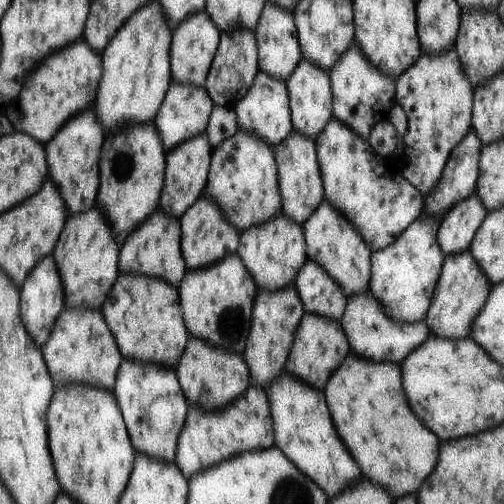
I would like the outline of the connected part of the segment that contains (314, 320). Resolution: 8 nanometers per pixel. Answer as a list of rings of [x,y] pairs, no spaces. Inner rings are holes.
[[[305,312],[298,324],[298,330],[294,334],[294,344],[290,348],[285,373],[302,380],[302,384],[306,382],[306,384],[312,384],[322,390],[324,384],[328,382],[328,376],[332,374],[332,370],[336,370],[340,360],[350,353],[350,343],[346,333],[342,330],[341,322]]]

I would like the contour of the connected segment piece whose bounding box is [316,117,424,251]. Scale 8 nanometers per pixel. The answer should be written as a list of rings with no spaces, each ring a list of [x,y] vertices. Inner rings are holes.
[[[332,117],[316,138],[318,164],[324,185],[324,200],[350,220],[371,251],[394,244],[424,210],[423,194],[403,177],[402,165],[376,154],[367,140],[344,122]]]

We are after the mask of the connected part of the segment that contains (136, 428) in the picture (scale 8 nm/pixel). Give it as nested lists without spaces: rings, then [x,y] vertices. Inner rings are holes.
[[[132,361],[132,364],[124,364],[122,384],[120,384],[120,370],[118,370],[114,394],[122,408],[134,448],[150,456],[172,462],[178,450],[176,442],[186,422],[189,405],[176,376],[176,370],[150,364],[150,362],[142,364],[142,362]]]

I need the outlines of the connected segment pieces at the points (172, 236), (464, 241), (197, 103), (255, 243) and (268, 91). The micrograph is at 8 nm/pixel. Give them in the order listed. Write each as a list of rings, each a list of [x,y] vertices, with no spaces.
[[[162,208],[152,212],[120,247],[120,270],[126,274],[145,274],[150,278],[160,278],[168,284],[172,284],[176,290],[180,288],[184,276],[186,276],[186,262],[182,256],[181,242],[181,220],[176,216],[166,214]]]
[[[474,191],[462,202],[456,202],[442,219],[438,228],[438,244],[444,256],[456,256],[470,248],[474,235],[484,219],[487,210]]]
[[[171,82],[168,92],[156,113],[154,124],[156,130],[162,138],[164,150],[170,152],[174,146],[182,144],[184,140],[190,140],[198,134],[202,134],[208,126],[209,116],[212,112],[214,102],[205,88],[194,88],[190,84],[180,84],[180,82]]]
[[[280,211],[274,218],[241,232],[237,253],[242,258],[244,266],[248,268],[248,272],[252,274],[252,278],[256,280],[258,289],[264,288],[274,292],[288,288],[295,284],[300,268],[308,260],[304,227]]]
[[[259,70],[258,74],[256,74],[254,84],[248,90],[248,94],[244,98],[240,98],[240,102],[236,103],[235,111],[238,130],[246,130],[248,134],[256,134],[262,140],[266,140],[266,144],[270,144],[270,146],[278,146],[280,142],[284,142],[294,129],[286,82],[266,74],[262,70]]]

